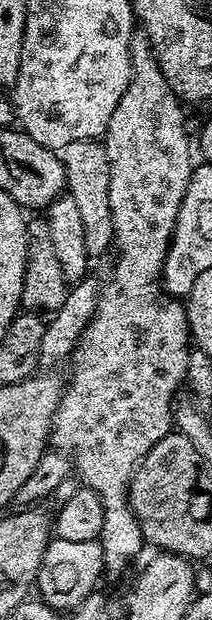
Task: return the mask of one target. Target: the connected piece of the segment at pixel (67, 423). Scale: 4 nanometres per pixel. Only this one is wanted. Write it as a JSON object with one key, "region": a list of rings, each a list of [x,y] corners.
{"region":[[[135,31],[130,38],[130,81],[126,87],[126,92],[116,106],[116,110],[112,110],[112,118],[108,122],[104,137],[106,153],[108,154],[108,206],[112,208],[112,226],[114,227],[112,248],[115,253],[118,251],[118,257],[114,260],[114,273],[111,274],[110,280],[108,276],[108,279],[103,283],[101,294],[98,295],[98,305],[94,310],[94,316],[91,317],[82,332],[82,336],[78,339],[78,344],[74,347],[74,355],[68,364],[70,380],[68,376],[62,389],[62,397],[54,415],[54,424],[50,427],[49,439],[49,443],[55,449],[69,450],[72,453],[73,471],[79,477],[81,483],[85,487],[91,488],[96,494],[100,494],[100,502],[104,502],[104,526],[102,527],[100,543],[104,554],[104,562],[106,563],[105,571],[109,575],[111,572],[114,576],[120,575],[129,566],[130,559],[141,548],[144,548],[142,531],[138,525],[136,514],[130,505],[130,480],[134,477],[134,469],[138,467],[138,462],[144,458],[144,454],[148,454],[148,450],[152,450],[152,446],[156,446],[156,442],[160,442],[160,438],[167,436],[174,428],[174,409],[176,407],[174,395],[177,394],[178,387],[183,387],[187,383],[186,371],[188,370],[189,354],[192,349],[192,337],[188,326],[188,318],[186,317],[185,303],[181,299],[171,298],[167,295],[162,283],[162,267],[170,249],[170,240],[174,236],[174,223],[180,214],[180,202],[188,190],[188,182],[192,171],[192,163],[190,164],[192,136],[186,133],[186,116],[182,111],[184,111],[184,105],[172,90],[172,86],[168,86],[168,78],[164,78],[145,32]]]}

